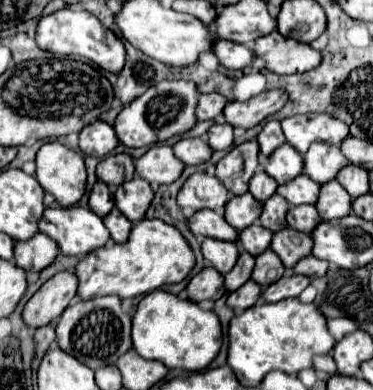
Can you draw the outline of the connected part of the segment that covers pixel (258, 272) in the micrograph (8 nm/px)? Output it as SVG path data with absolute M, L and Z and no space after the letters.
M266 250L264 254L256 256L256 264L252 270L252 280L258 282L260 286L268 286L268 282L276 282L278 278L282 278L286 272L286 268L282 266L280 258L276 258L276 254L272 254L272 250Z

